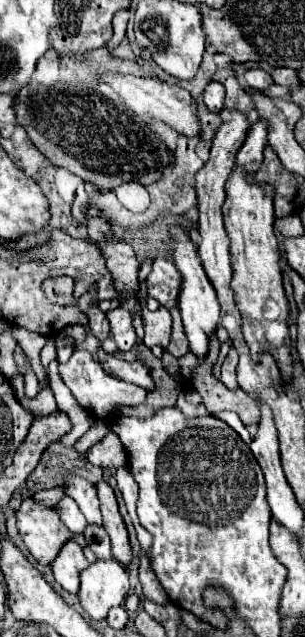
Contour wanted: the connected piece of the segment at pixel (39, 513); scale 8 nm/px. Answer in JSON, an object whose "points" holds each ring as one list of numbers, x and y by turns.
{"points":[[32,497,22,501,16,517,18,517,18,531,28,551,42,565,50,565,58,557,62,545,68,541,76,541,80,547,86,547,84,537,72,533,62,523,56,509,44,507,36,503]]}

